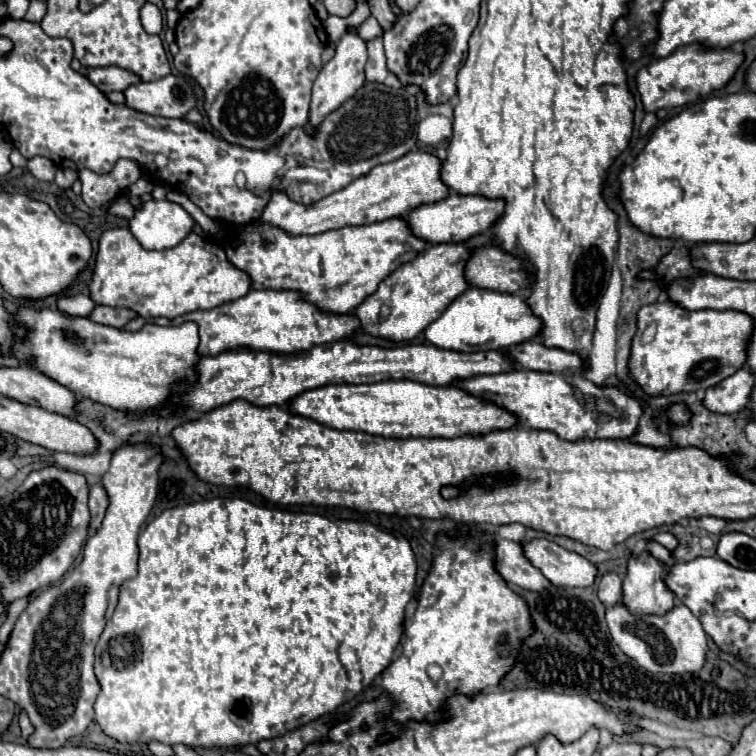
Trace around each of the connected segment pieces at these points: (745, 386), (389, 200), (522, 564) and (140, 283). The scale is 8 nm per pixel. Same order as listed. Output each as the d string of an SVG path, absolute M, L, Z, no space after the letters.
M743 366L721 384L707 388L703 406L717 414L735 414L747 408L753 386L755 386L755 376L751 376L751 372L747 372L747 368Z
M417 150L389 164L375 166L365 176L353 180L347 188L333 192L331 196L307 206L289 200L287 194L283 192L275 192L265 208L265 216L261 214L259 222L281 228L289 236L301 236L301 234L321 234L343 226L373 224L387 218L403 218L403 212L409 212L419 204L431 204L431 200L443 200L443 196L447 196L449 188L439 180L439 168L441 162L437 156Z
M495 540L497 550L497 568L499 574L511 582L517 584L523 590L541 592L551 586L551 582L541 574L539 568L535 568L523 554L523 546L519 542L509 540Z
M113 228L105 230L99 238L99 248L95 256L95 268L89 282L89 296L95 304L117 306L137 312L143 318L175 318L193 310L207 310L215 308L215 304L225 304L227 300L237 300L243 292L249 292L251 284L247 284L247 276L243 272L235 272L227 258L223 256L223 248L213 240L201 238L199 234L187 234L177 246L167 250L145 250L135 236L127 228Z

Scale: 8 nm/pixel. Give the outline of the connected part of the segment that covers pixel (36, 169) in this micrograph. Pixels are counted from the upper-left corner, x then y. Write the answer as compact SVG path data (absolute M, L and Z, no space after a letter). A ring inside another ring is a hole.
M35 156L35 158L31 158L29 164L27 164L27 168L29 168L29 172L31 172L35 178L47 180L47 182L53 180L55 170L57 170L55 164L53 164L51 160L47 160L45 156Z

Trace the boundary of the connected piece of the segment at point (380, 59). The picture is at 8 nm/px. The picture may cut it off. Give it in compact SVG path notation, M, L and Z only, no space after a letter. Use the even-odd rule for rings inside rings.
M377 36L367 42L369 50L369 60L365 64L365 74L369 82L383 82L389 74L387 64L385 64L385 52L383 52L383 38Z

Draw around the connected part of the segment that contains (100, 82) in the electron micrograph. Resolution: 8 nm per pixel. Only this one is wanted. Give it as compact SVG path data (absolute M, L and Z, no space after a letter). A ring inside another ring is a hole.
M87 68L85 76L103 92L109 94L113 90L125 90L131 84L137 84L139 78L123 68Z

